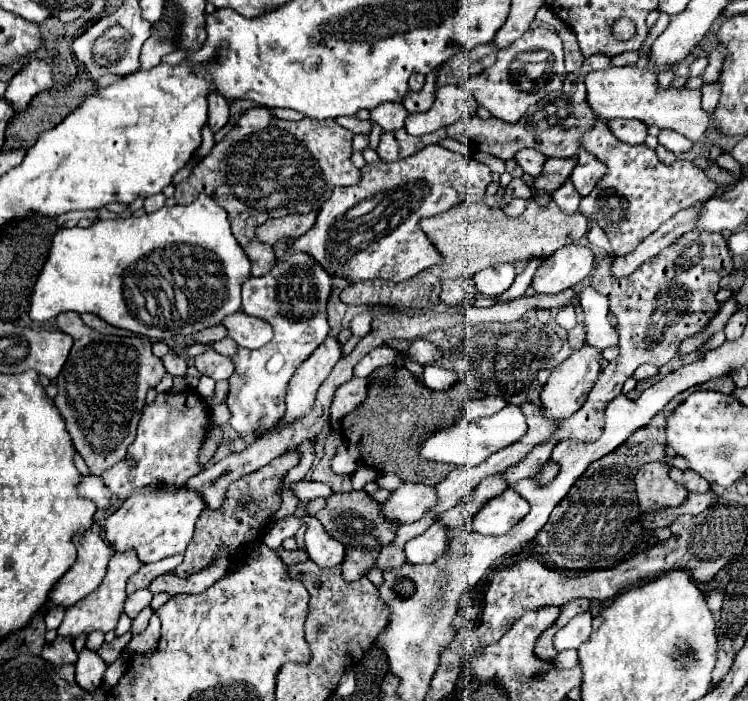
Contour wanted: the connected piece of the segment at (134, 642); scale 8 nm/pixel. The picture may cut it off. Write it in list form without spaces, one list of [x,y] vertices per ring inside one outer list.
[[[154,614],[154,616],[152,616],[152,620],[150,620],[150,624],[148,624],[148,628],[146,628],[142,634],[134,636],[134,638],[128,642],[128,646],[126,646],[126,648],[128,648],[130,652],[136,652],[136,654],[154,652],[154,650],[156,650],[158,640],[160,640],[160,628],[162,628],[160,618]]]

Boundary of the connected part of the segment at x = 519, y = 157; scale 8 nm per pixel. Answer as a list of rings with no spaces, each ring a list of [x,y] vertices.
[[[524,148],[524,150],[516,152],[514,160],[524,168],[526,174],[530,174],[530,176],[536,178],[540,174],[540,170],[542,170],[542,164],[544,164],[546,156],[540,154],[540,152],[536,152],[536,150],[532,150],[532,148]]]

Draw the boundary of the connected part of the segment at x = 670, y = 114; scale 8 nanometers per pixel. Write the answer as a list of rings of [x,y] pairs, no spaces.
[[[612,66],[600,72],[590,72],[584,80],[588,106],[600,120],[614,118],[638,118],[648,122],[648,126],[658,126],[660,130],[670,128],[686,138],[698,142],[710,126],[710,114],[704,112],[700,100],[702,92],[692,88],[660,88],[658,72],[652,66]]]

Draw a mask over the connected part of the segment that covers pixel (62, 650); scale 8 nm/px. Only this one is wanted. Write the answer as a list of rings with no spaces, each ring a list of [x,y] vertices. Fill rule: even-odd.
[[[58,638],[54,644],[50,646],[44,646],[42,650],[42,658],[52,662],[54,666],[64,666],[64,664],[74,664],[78,654],[72,646],[72,640],[68,638]]]

